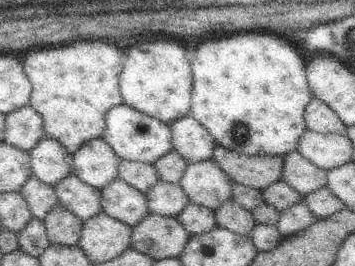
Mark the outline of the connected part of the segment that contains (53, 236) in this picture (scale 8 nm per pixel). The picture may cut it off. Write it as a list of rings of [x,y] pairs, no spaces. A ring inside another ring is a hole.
[[[58,204],[44,219],[47,239],[53,245],[75,247],[81,237],[83,221]]]

